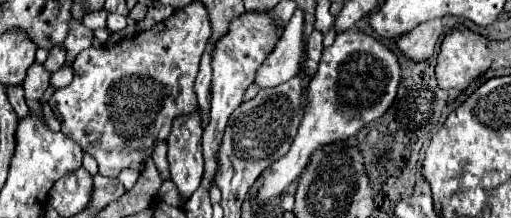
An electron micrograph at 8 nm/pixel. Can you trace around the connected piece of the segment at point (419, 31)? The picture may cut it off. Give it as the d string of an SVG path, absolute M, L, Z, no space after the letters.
M430 20L422 26L416 26L410 34L404 34L400 40L396 40L398 50L412 62L424 62L432 56L436 40L442 32L442 20Z

